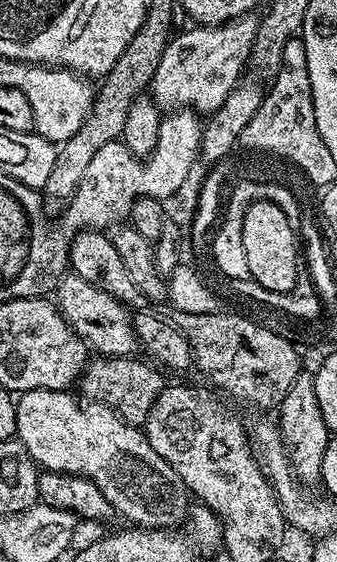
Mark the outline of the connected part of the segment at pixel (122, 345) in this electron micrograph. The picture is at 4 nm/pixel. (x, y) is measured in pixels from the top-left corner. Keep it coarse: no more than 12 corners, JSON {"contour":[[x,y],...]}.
{"contour":[[66,276],[58,309],[91,351],[139,349],[131,311],[108,292]]}

